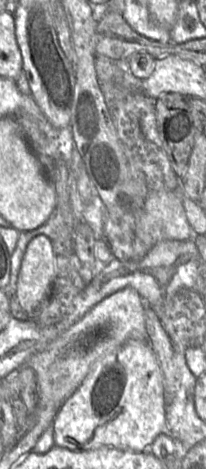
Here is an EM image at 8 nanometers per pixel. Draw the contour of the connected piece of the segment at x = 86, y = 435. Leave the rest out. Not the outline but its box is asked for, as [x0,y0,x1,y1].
[52,340,166,451]

